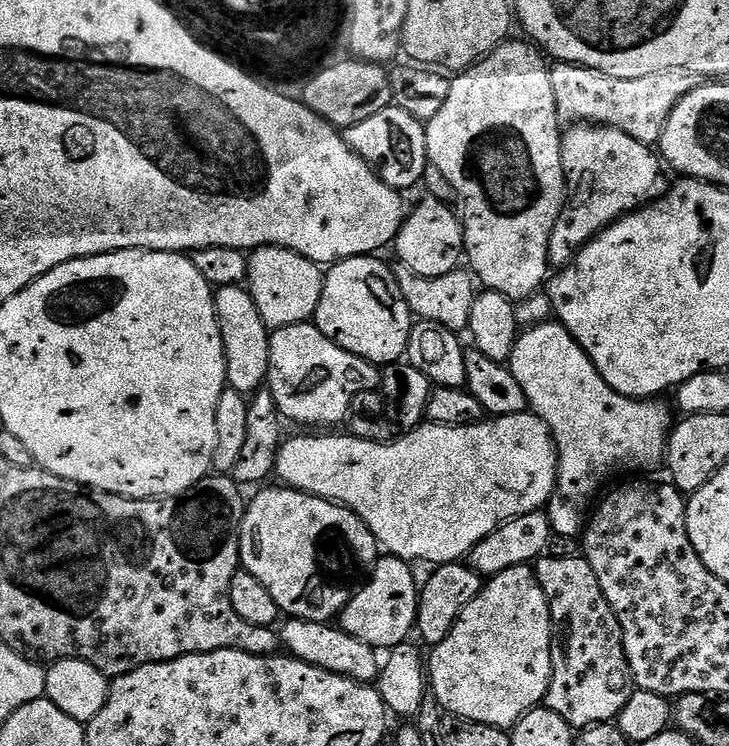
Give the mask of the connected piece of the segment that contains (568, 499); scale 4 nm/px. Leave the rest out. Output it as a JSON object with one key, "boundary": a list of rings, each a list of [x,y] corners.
{"boundary":[[[533,323],[527,330],[517,335],[510,367],[526,394],[529,409],[542,418],[556,446],[556,490],[546,505],[546,515],[557,537],[579,537],[586,527],[588,496],[594,495],[615,472],[640,472],[665,463],[668,438],[674,427],[673,409],[668,409],[660,398],[637,398],[615,392],[563,324]]]}

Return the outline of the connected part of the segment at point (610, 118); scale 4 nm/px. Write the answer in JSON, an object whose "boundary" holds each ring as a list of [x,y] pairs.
{"boundary":[[[563,62],[557,63],[551,74],[550,86],[554,86],[554,102],[561,121],[616,128],[639,144],[649,146],[659,145],[660,135],[674,106],[690,88],[689,77],[684,74],[614,78],[593,68],[584,68],[581,64]]]}

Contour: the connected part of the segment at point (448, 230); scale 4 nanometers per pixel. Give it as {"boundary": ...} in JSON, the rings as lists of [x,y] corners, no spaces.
{"boundary":[[[424,198],[413,212],[411,209],[407,213],[404,225],[396,235],[395,248],[397,258],[413,272],[413,277],[429,280],[455,272],[464,250],[464,229],[460,226],[460,217],[442,201]]]}

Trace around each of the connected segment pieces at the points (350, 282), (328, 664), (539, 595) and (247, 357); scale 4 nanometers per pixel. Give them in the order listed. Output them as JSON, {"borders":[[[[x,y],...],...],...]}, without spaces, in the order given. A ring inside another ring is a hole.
{"borders":[[[[375,255],[338,260],[324,272],[322,298],[316,307],[314,323],[339,348],[359,356],[361,361],[379,366],[395,364],[407,353],[414,325],[407,299],[395,300],[376,284],[392,284],[396,276]]],[[[288,618],[279,625],[278,635],[281,645],[291,655],[310,666],[330,670],[339,676],[348,676],[359,684],[372,684],[380,674],[382,660],[377,649],[350,634],[346,634],[339,626],[333,626],[331,623],[319,624],[309,620]]],[[[527,564],[510,566],[510,570],[502,570],[481,587],[448,637],[431,649],[432,657],[426,660],[431,695],[445,713],[453,712],[461,721],[511,730],[527,712],[544,704],[552,677],[553,639],[550,606],[535,571]]],[[[235,284],[215,289],[216,317],[222,330],[222,342],[226,354],[227,387],[244,396],[251,397],[265,387],[270,366],[270,329],[268,323],[258,314],[247,287]]]]}

